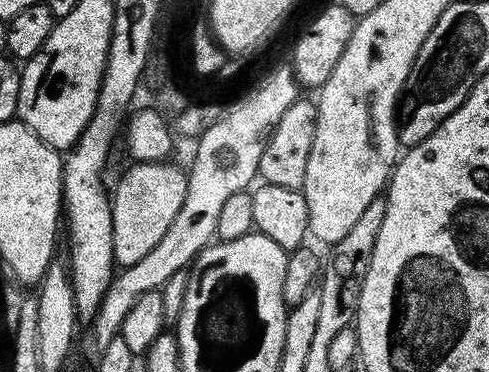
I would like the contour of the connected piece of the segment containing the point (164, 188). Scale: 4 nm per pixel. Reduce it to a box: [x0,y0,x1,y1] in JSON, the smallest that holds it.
[111,160,187,268]

